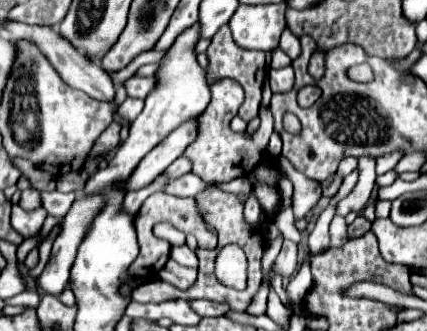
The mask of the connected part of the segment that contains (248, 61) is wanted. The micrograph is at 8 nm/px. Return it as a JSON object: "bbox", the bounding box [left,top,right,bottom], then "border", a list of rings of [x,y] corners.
{"bbox":[207,25,267,121],"border":[[[223,25],[217,35],[213,37],[209,49],[207,49],[207,55],[209,55],[209,77],[207,81],[213,83],[213,75],[229,75],[231,79],[235,79],[237,83],[241,83],[241,87],[245,89],[245,103],[241,105],[239,109],[239,117],[243,121],[251,121],[257,117],[257,111],[259,111],[259,105],[261,105],[261,87],[263,87],[263,81],[267,77],[267,59],[265,55],[267,53],[261,53],[261,51],[245,51],[241,49],[239,45],[235,45],[233,37],[231,37],[231,29],[229,25]]]}

